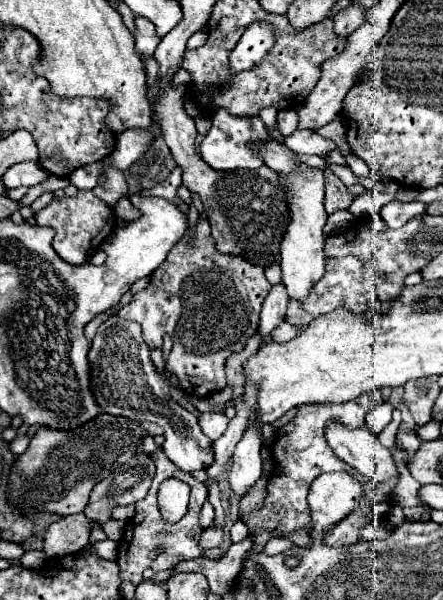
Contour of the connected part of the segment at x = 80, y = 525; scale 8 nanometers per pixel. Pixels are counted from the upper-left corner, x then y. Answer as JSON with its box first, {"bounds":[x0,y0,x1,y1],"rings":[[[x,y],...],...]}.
{"bounds":[43,513,91,557],"rings":[[[83,513],[61,517],[49,525],[43,551],[49,557],[65,557],[81,551],[89,543],[89,527],[91,521]]]}

